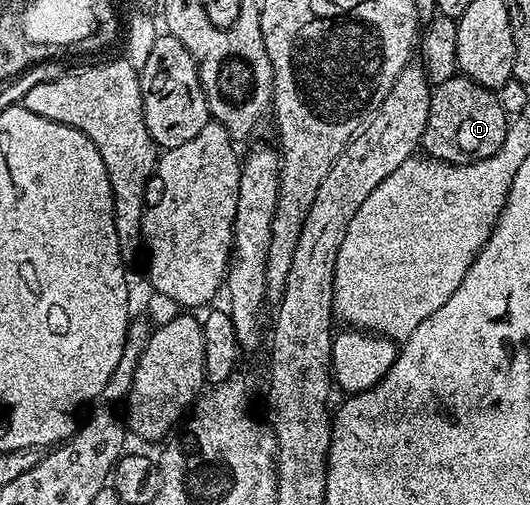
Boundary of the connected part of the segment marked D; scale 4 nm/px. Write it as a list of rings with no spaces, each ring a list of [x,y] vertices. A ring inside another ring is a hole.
[[[456,75],[434,85],[430,94],[428,123],[424,127],[421,148],[425,156],[450,165],[467,165],[494,157],[502,149],[508,128],[506,109],[498,102],[499,94],[485,89],[470,77]]]

